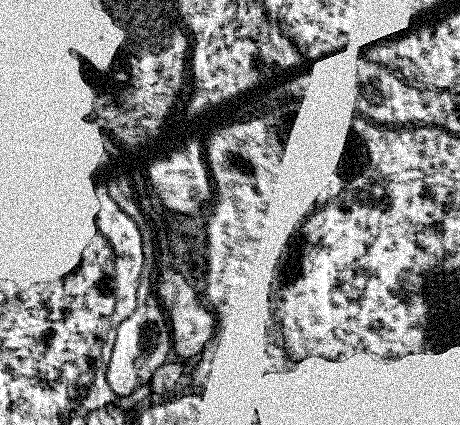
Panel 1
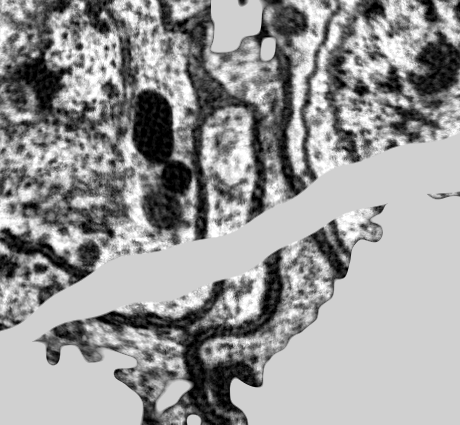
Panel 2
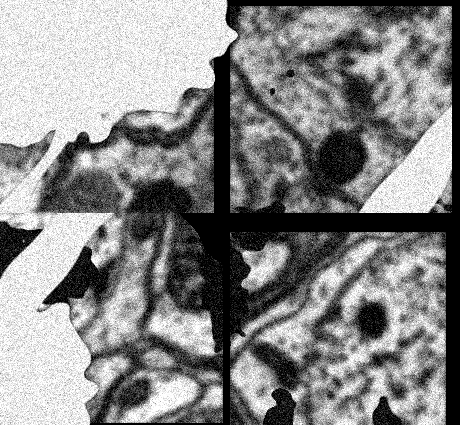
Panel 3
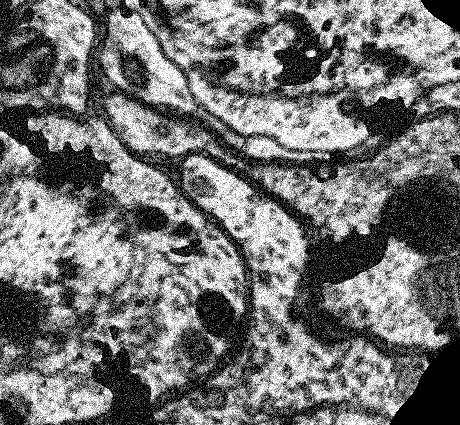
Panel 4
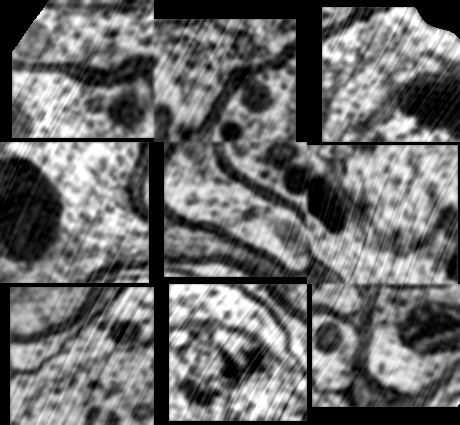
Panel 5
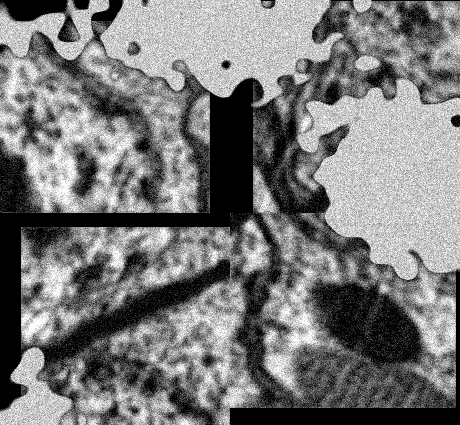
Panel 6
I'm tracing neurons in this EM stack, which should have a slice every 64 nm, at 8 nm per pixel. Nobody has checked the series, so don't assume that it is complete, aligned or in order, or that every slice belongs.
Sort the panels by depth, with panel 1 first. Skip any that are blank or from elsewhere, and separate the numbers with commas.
1, 3, 6, 4, 5, 2

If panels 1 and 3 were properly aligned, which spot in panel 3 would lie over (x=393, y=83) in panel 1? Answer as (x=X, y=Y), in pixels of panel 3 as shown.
(x=248, y=141)

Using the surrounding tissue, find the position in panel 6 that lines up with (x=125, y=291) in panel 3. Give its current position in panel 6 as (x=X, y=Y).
(x=131, y=82)

